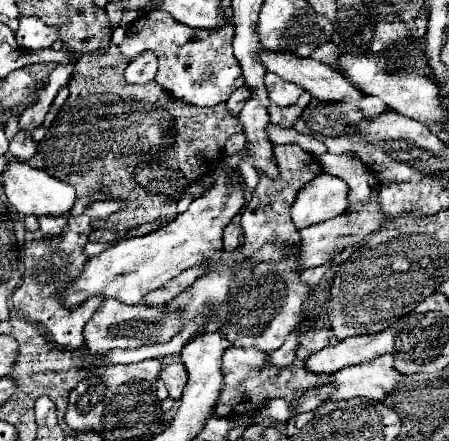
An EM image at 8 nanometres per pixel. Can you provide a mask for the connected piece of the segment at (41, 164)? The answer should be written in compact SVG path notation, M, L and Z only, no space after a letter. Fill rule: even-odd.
M110 43L106 51L82 55L76 61L74 79L68 85L70 97L58 111L54 123L48 127L44 139L38 143L36 155L28 159L28 165L42 169L48 175L54 175L76 187L78 197L76 205L70 211L72 215L84 213L94 201L112 199L122 203L134 203L142 199L156 199L158 195L144 195L140 191L142 187L138 183L132 183L130 177L138 167L150 163L164 163L170 169L180 169L184 175L192 175L192 179L212 175L222 159L226 139L242 131L240 121L226 111L224 103L218 103L214 107L194 107L168 95L156 81L150 81L148 85L126 83L123 70L130 62L131 60L126 59L114 43Z

